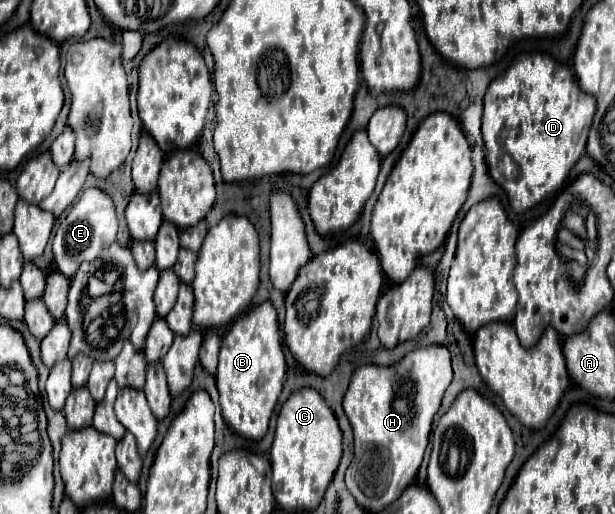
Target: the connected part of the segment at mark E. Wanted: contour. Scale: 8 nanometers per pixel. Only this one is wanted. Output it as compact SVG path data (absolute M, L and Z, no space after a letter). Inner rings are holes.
M95 187L87 189L73 205L69 215L59 223L59 229L53 237L53 257L55 257L57 269L65 277L73 277L83 261L97 259L103 249L107 249L117 241L117 229L119 229L119 221L117 221L111 197L101 189L95 189Z

